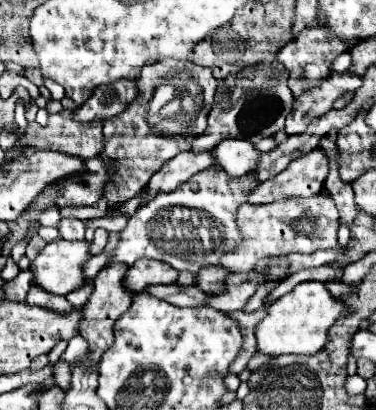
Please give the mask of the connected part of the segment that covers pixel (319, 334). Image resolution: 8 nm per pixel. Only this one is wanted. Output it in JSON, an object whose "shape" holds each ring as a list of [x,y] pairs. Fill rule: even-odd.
{"shape":[[[301,282],[293,288],[293,292],[277,298],[269,314],[263,318],[263,322],[257,326],[257,348],[263,354],[279,356],[279,354],[303,354],[313,356],[325,346],[325,338],[329,328],[339,320],[341,316],[349,314],[351,308],[329,294],[327,286],[323,282]]]}

